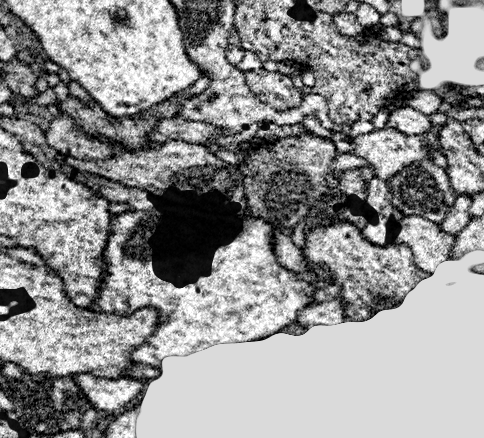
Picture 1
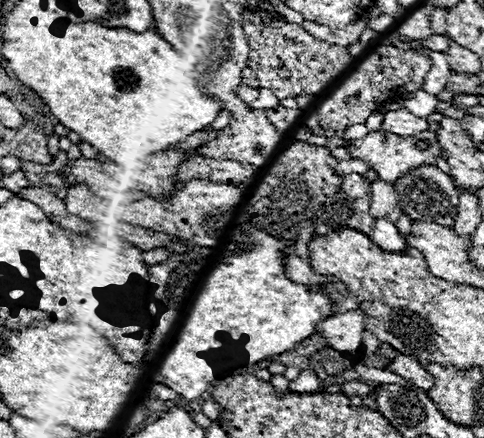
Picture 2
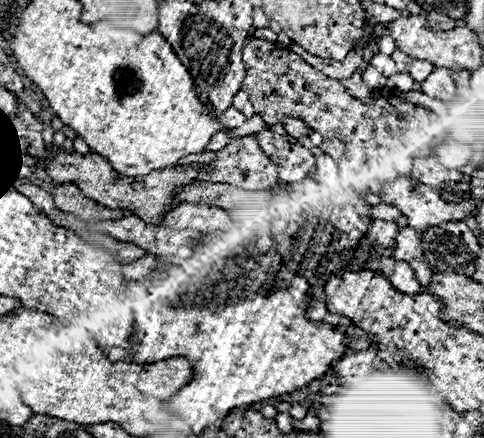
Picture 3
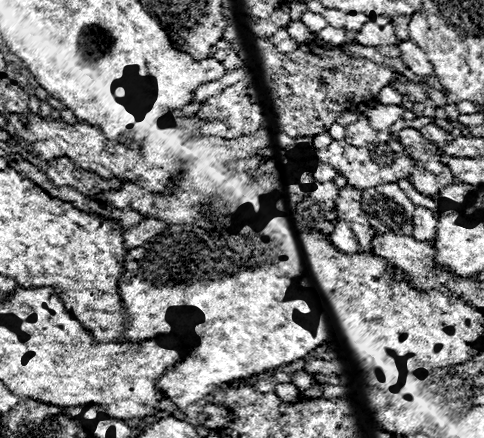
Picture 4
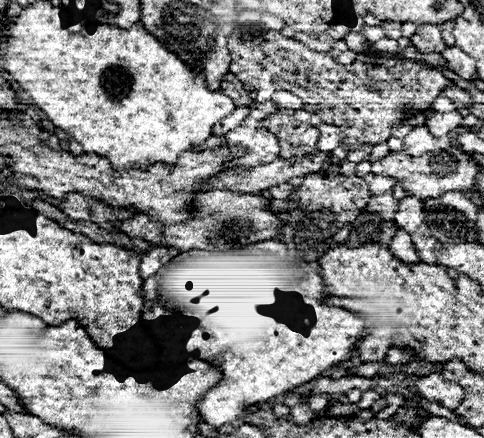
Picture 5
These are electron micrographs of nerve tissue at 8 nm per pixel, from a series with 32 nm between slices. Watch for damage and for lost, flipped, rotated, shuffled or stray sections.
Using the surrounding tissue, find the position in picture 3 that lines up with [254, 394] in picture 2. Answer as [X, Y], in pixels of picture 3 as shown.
[259, 430]

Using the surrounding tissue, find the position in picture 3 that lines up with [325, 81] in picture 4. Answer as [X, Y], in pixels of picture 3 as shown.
[390, 129]

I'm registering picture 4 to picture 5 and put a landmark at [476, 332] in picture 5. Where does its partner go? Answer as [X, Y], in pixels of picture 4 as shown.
[405, 326]

